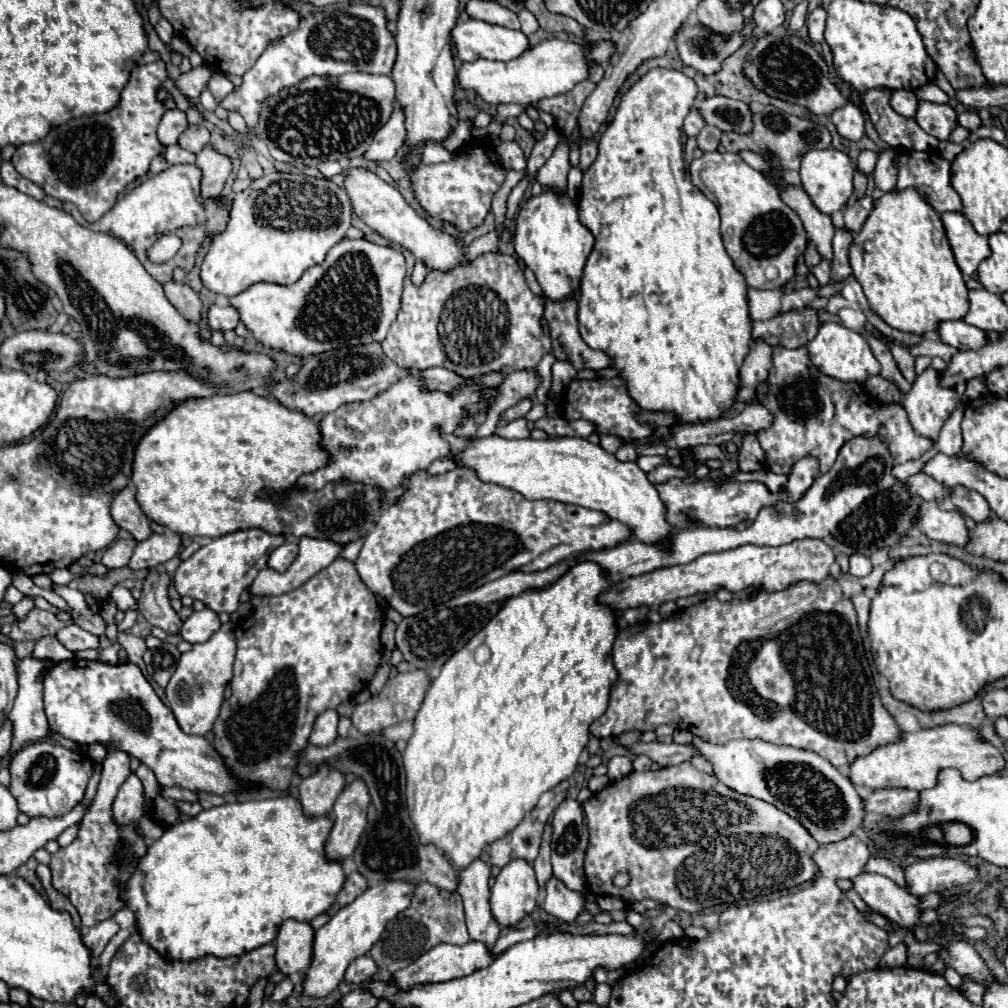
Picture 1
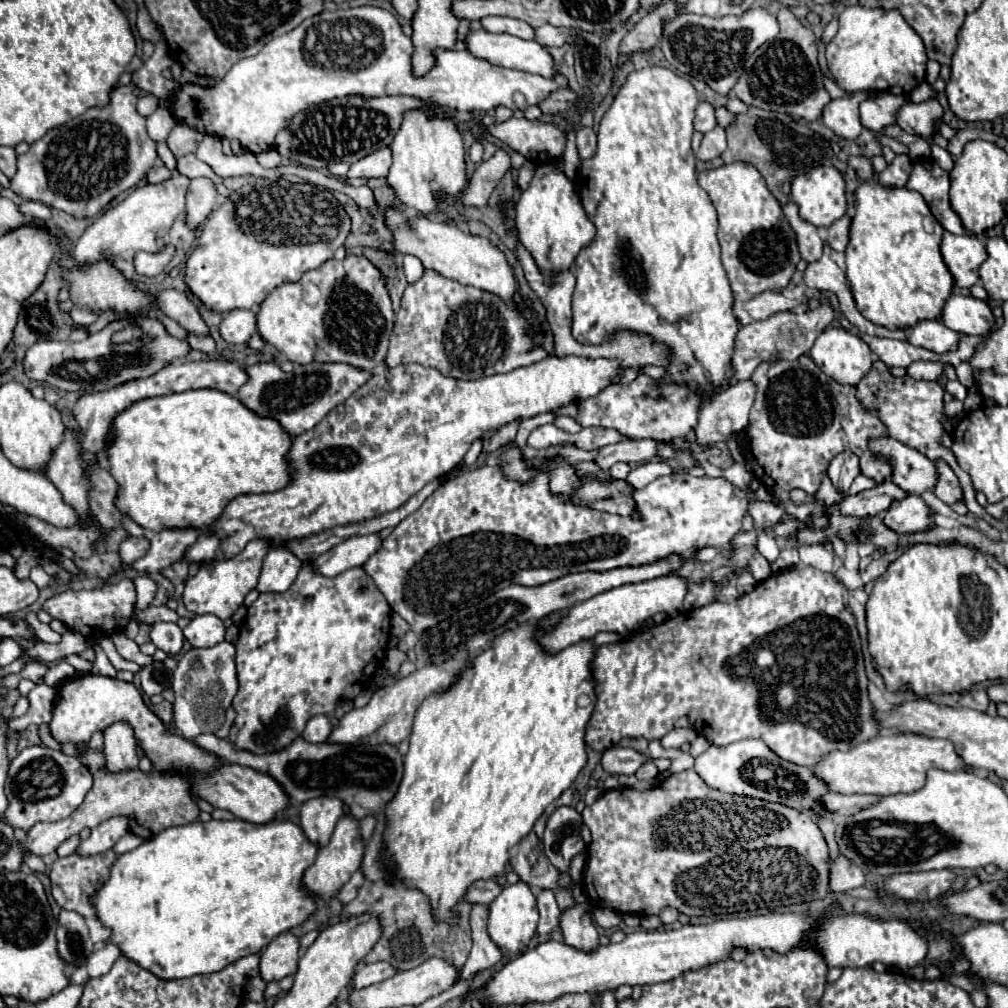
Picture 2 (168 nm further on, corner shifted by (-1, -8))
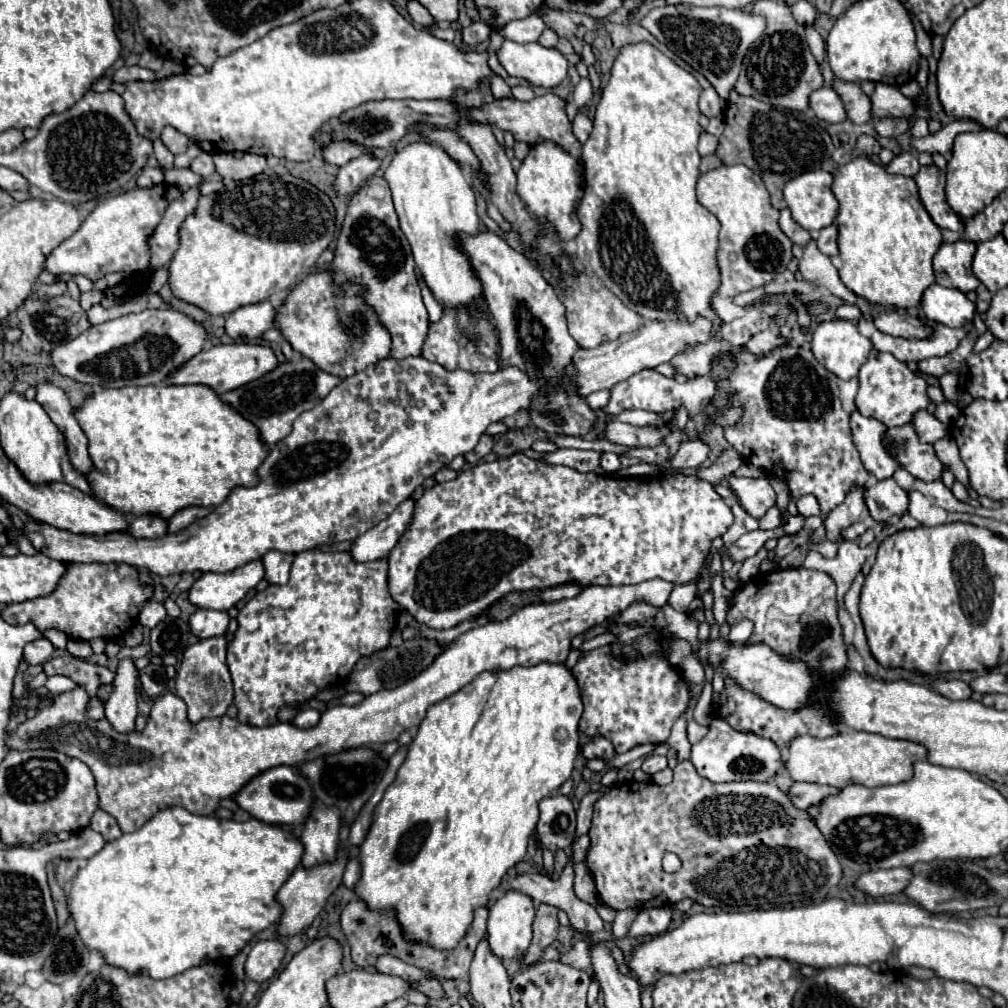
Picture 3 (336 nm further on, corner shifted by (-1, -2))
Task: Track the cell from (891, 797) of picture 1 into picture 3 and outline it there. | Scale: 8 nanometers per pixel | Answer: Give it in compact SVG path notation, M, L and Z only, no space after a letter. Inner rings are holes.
M793 783L787 791L789 801L797 807L797 809L809 809L815 803L821 803L821 799L825 799L827 795L837 793L835 787L829 785L817 785L817 783Z

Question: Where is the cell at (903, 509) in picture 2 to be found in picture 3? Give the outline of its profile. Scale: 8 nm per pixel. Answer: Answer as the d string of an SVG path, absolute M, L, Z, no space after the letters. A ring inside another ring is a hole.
M893 479L877 481L873 487L863 491L863 501L877 523L885 523L895 515L903 515L907 511L907 491L901 489Z

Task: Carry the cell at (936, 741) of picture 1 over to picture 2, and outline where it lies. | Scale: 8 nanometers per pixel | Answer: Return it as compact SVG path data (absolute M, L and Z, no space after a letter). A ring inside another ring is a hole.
M901 733L889 735L889 737L879 735L871 741L857 745L855 749L851 749L847 753L831 751L813 769L831 787L831 791L837 791L837 793L869 793L869 795L885 797L885 795L919 791L925 785L925 775L931 767L945 769L945 771L969 771L969 767L965 767L965 763L961 763L961 757L957 755L957 751L955 751L953 743L949 743L949 739L925 739L925 735L901 735Z

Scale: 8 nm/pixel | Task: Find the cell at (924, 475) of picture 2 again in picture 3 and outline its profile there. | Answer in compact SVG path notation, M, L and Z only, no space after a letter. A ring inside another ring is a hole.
M859 411L851 413L849 425L853 431L853 443L861 455L865 469L871 471L877 479L891 477L899 465L883 447L883 433L887 427L877 419L863 417Z

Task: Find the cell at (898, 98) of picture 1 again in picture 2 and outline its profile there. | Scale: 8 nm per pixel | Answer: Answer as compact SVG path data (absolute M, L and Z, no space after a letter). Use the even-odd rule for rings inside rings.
M881 93L879 97L865 99L861 103L861 123L871 131L883 131L883 127L897 121L897 111L907 103L903 95Z

